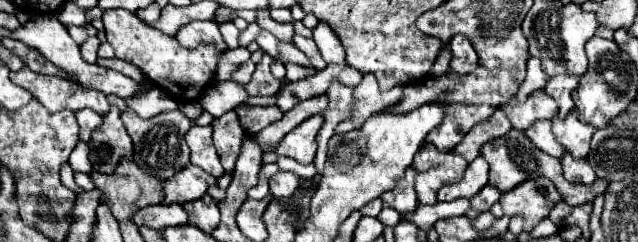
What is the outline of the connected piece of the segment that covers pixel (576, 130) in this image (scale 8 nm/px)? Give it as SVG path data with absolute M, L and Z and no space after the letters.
M569 114L565 120L555 118L553 120L553 134L557 142L577 160L587 158L589 154L589 142L593 136L593 128L585 122L581 122L575 114Z

